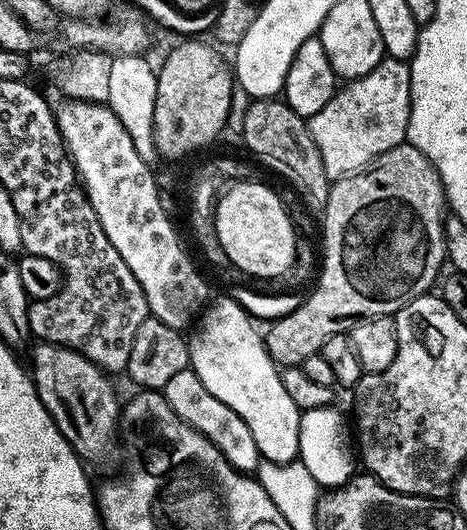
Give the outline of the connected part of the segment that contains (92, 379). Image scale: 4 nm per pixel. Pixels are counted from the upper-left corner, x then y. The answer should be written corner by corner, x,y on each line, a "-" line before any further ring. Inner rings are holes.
36,342
32,348
30,375
40,401
54,418
58,430
85,461
100,460
107,448
117,447
122,400
116,397
113,377
81,352
64,344

